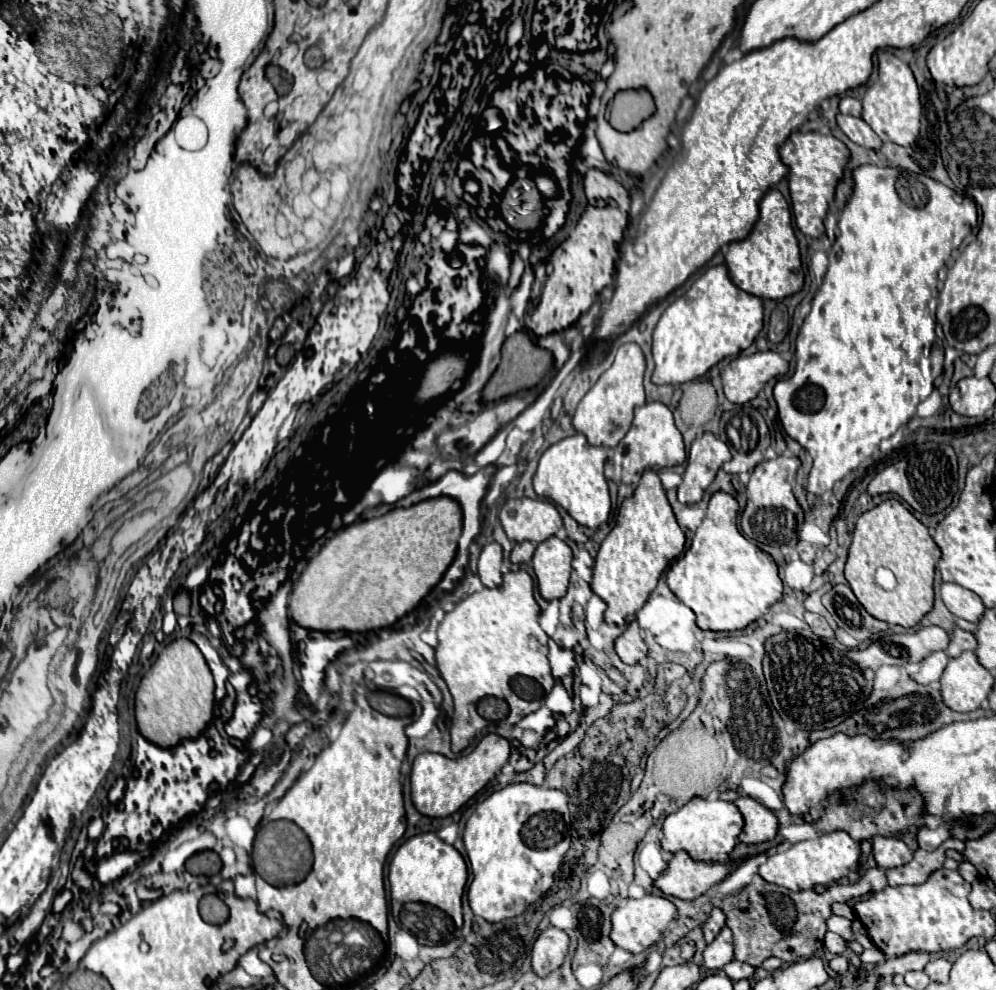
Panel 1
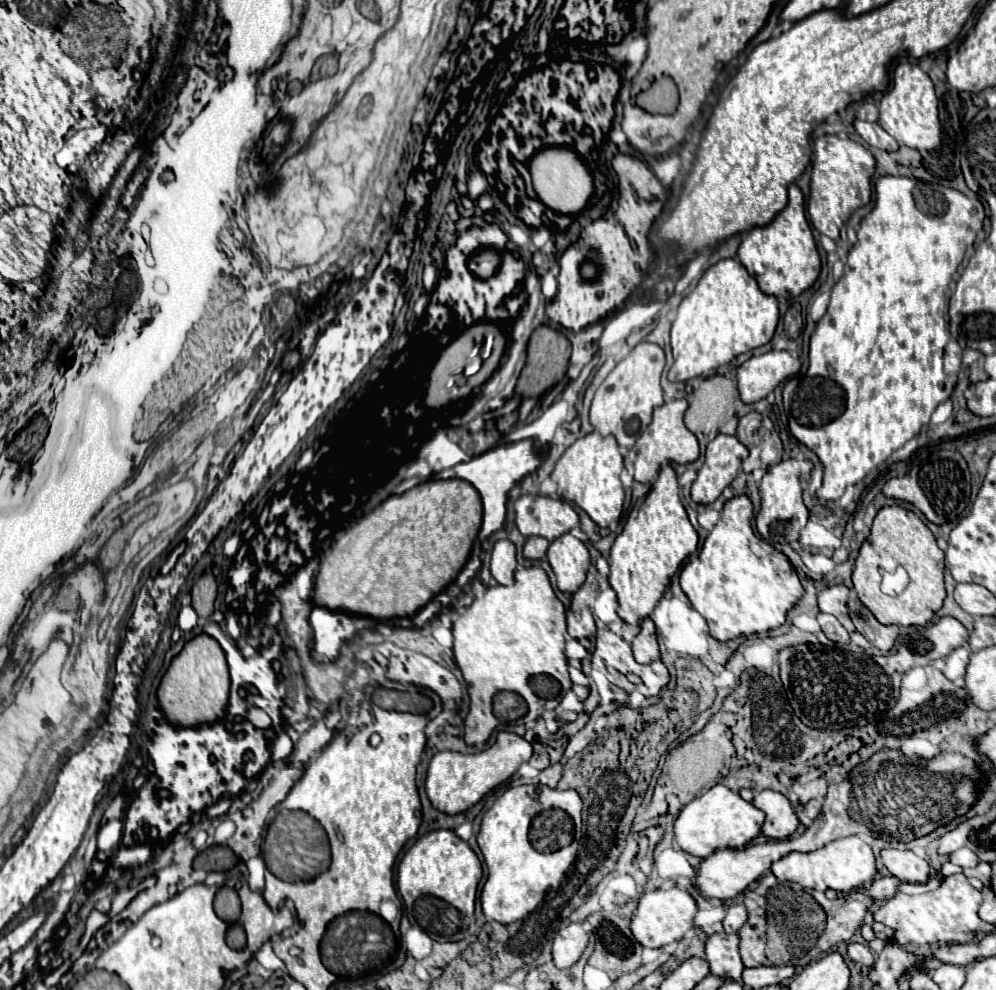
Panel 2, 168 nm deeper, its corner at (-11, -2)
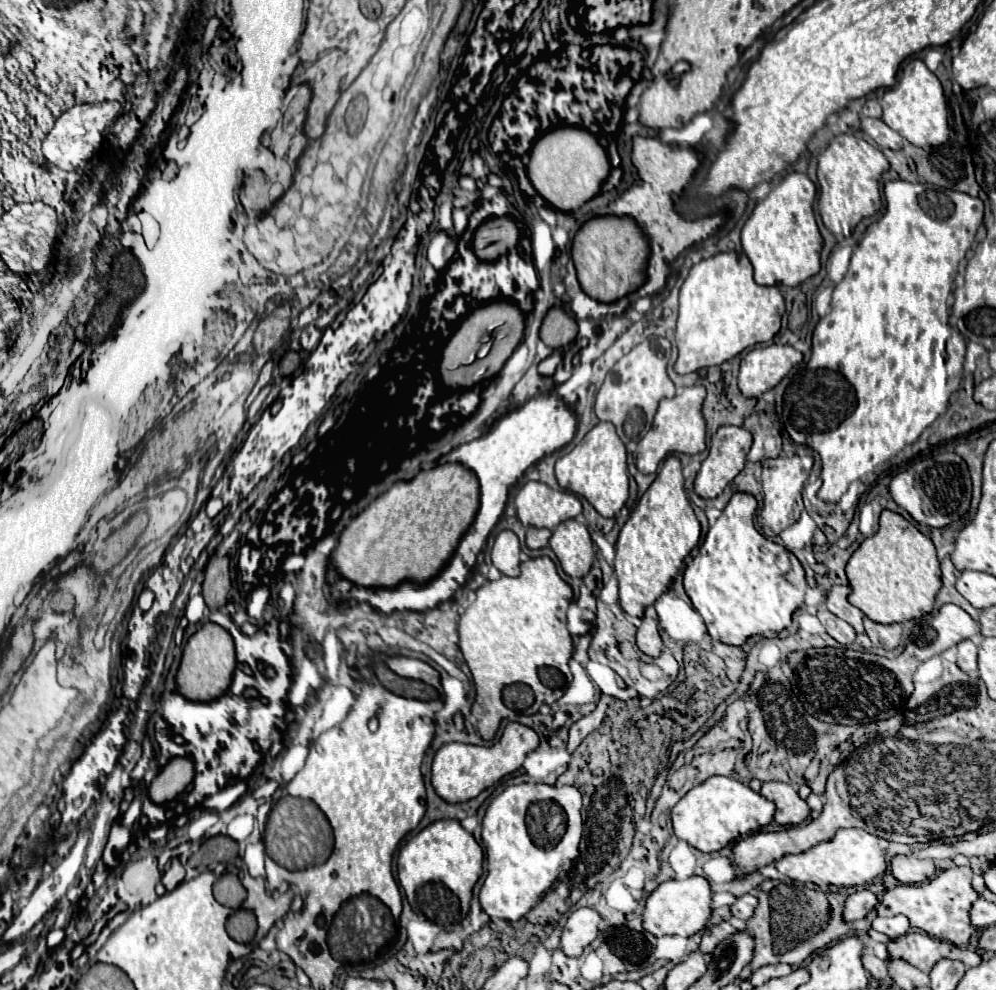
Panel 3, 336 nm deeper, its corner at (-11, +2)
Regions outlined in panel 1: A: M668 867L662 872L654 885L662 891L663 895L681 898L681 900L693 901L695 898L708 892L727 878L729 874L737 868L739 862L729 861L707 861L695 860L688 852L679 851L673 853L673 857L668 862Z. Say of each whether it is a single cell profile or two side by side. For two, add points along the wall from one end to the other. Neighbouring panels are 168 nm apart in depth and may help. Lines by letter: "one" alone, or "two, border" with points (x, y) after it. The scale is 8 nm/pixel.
A: one

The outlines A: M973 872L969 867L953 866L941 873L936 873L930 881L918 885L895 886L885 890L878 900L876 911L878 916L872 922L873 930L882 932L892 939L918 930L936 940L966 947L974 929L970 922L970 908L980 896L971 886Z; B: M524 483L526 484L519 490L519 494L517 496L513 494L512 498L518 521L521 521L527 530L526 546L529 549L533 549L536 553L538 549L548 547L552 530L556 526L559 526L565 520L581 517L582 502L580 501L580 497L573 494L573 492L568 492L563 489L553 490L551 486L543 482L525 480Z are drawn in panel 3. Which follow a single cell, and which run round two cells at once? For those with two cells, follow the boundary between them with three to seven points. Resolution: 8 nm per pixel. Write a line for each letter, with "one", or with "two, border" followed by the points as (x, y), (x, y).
A: two, border (878, 915), (890, 916), (902, 913), (913, 929)
B: two, border (526, 527), (534, 525), (536, 527), (547, 527), (551, 530)

